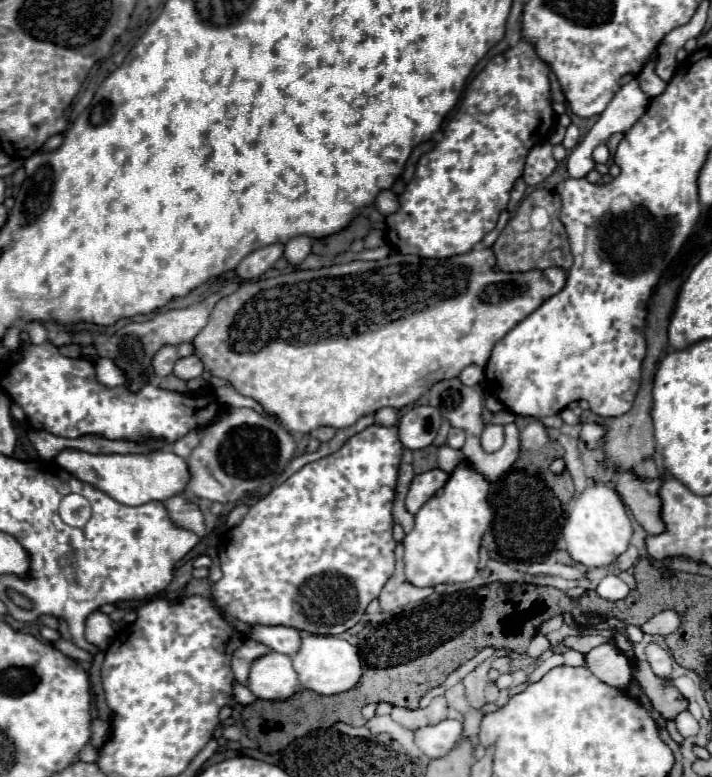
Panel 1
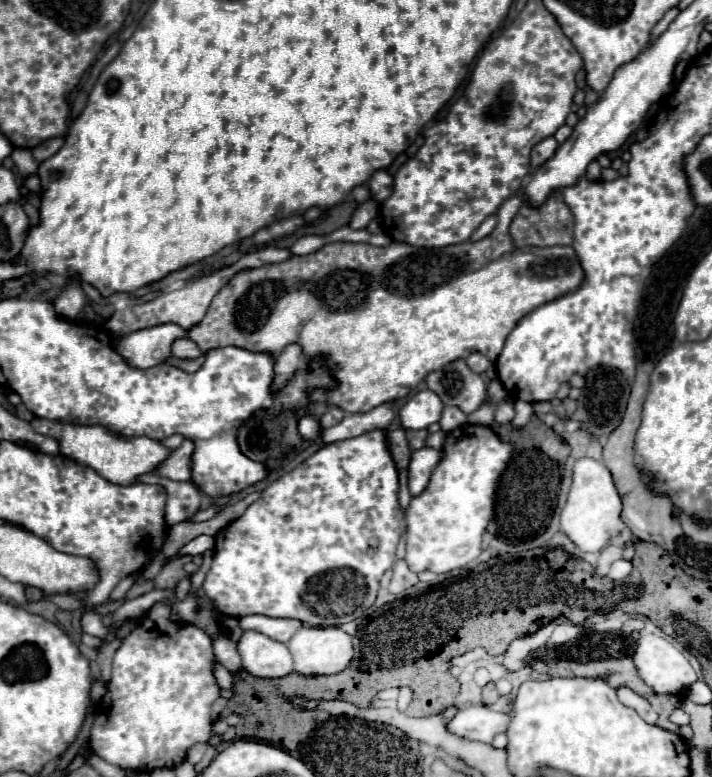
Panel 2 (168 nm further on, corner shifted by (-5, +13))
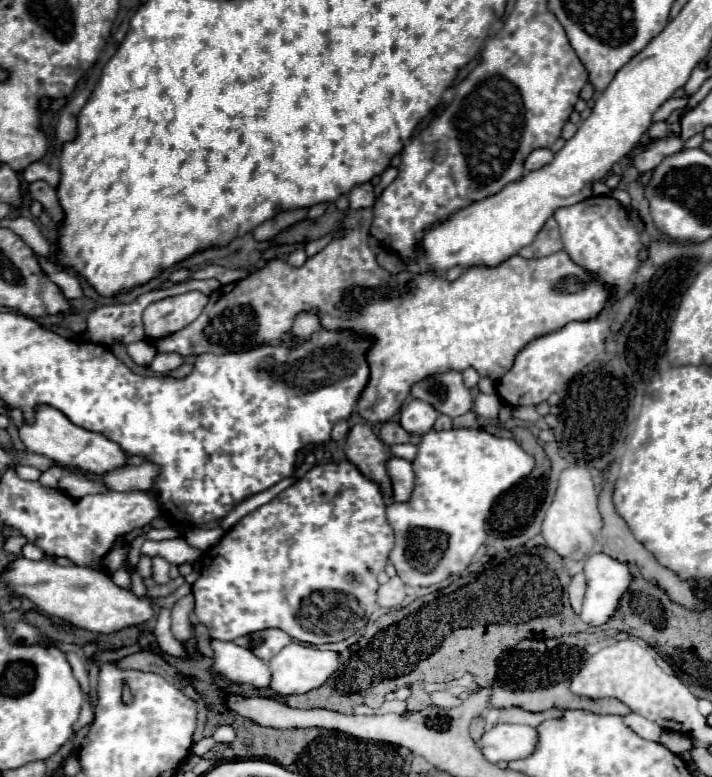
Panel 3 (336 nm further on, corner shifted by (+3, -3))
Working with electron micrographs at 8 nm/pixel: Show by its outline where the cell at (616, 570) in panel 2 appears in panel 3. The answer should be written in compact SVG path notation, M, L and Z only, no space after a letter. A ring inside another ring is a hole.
M594 552L586 558L584 576L586 576L588 588L586 588L586 594L584 594L584 604L582 604L580 618L590 626L602 626L616 614L616 610L620 606L620 600L622 600L622 596L626 594L626 590L632 582L632 574L630 574L626 562L614 560L604 552Z

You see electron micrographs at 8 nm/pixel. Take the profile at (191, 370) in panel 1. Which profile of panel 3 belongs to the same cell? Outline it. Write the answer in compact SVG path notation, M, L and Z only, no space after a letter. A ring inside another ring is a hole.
M174 352L172 354L156 354L154 360L150 362L150 370L160 372L160 374L168 374L170 370L178 368L182 362L184 362L182 356L180 354L174 354Z

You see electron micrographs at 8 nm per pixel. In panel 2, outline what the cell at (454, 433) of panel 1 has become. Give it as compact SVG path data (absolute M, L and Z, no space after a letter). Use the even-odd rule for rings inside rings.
M446 406L444 412L442 412L442 418L440 418L440 426L444 432L452 432L456 428L462 428L466 426L468 420L466 420L466 414L460 410L460 408L454 408L454 406Z

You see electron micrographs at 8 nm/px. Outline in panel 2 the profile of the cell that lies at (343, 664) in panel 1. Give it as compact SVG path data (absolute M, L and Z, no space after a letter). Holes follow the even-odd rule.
M302 626L288 642L288 650L294 656L294 670L304 676L332 676L342 672L344 668L350 666L354 658L354 646L352 646L352 636L340 630L338 626L328 626L328 628L318 628L318 626Z

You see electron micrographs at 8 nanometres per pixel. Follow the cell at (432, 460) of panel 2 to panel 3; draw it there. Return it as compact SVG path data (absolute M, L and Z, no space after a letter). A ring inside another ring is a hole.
M390 458L386 462L386 472L392 482L394 490L394 500L396 502L406 502L410 498L410 492L414 490L414 470L408 460L402 458Z

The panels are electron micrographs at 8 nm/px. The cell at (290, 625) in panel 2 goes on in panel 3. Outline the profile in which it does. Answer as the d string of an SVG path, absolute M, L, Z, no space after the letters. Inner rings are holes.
M268 628L268 630L260 630L260 632L252 632L246 634L238 640L234 640L238 646L244 646L248 650L252 650L258 658L262 658L264 662L268 662L270 658L274 658L284 646L288 646L292 642L292 638L278 630L278 628Z

